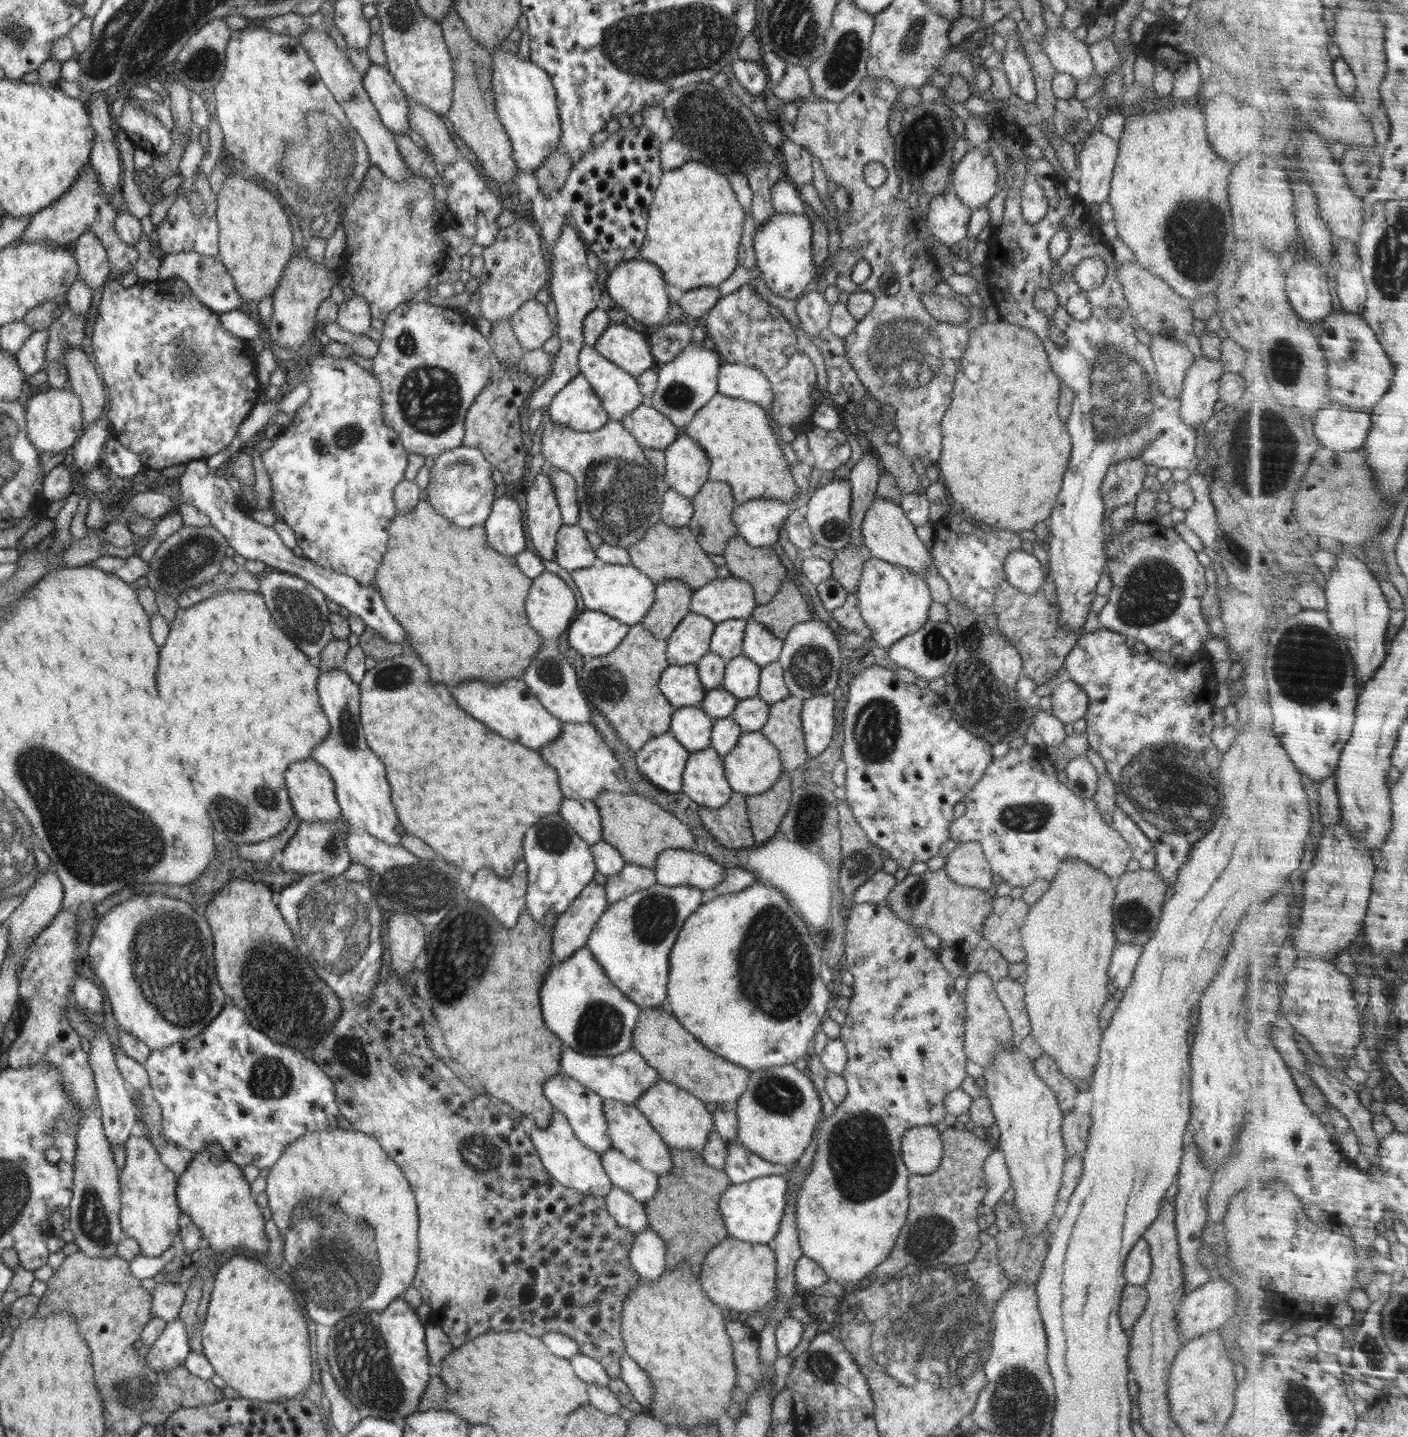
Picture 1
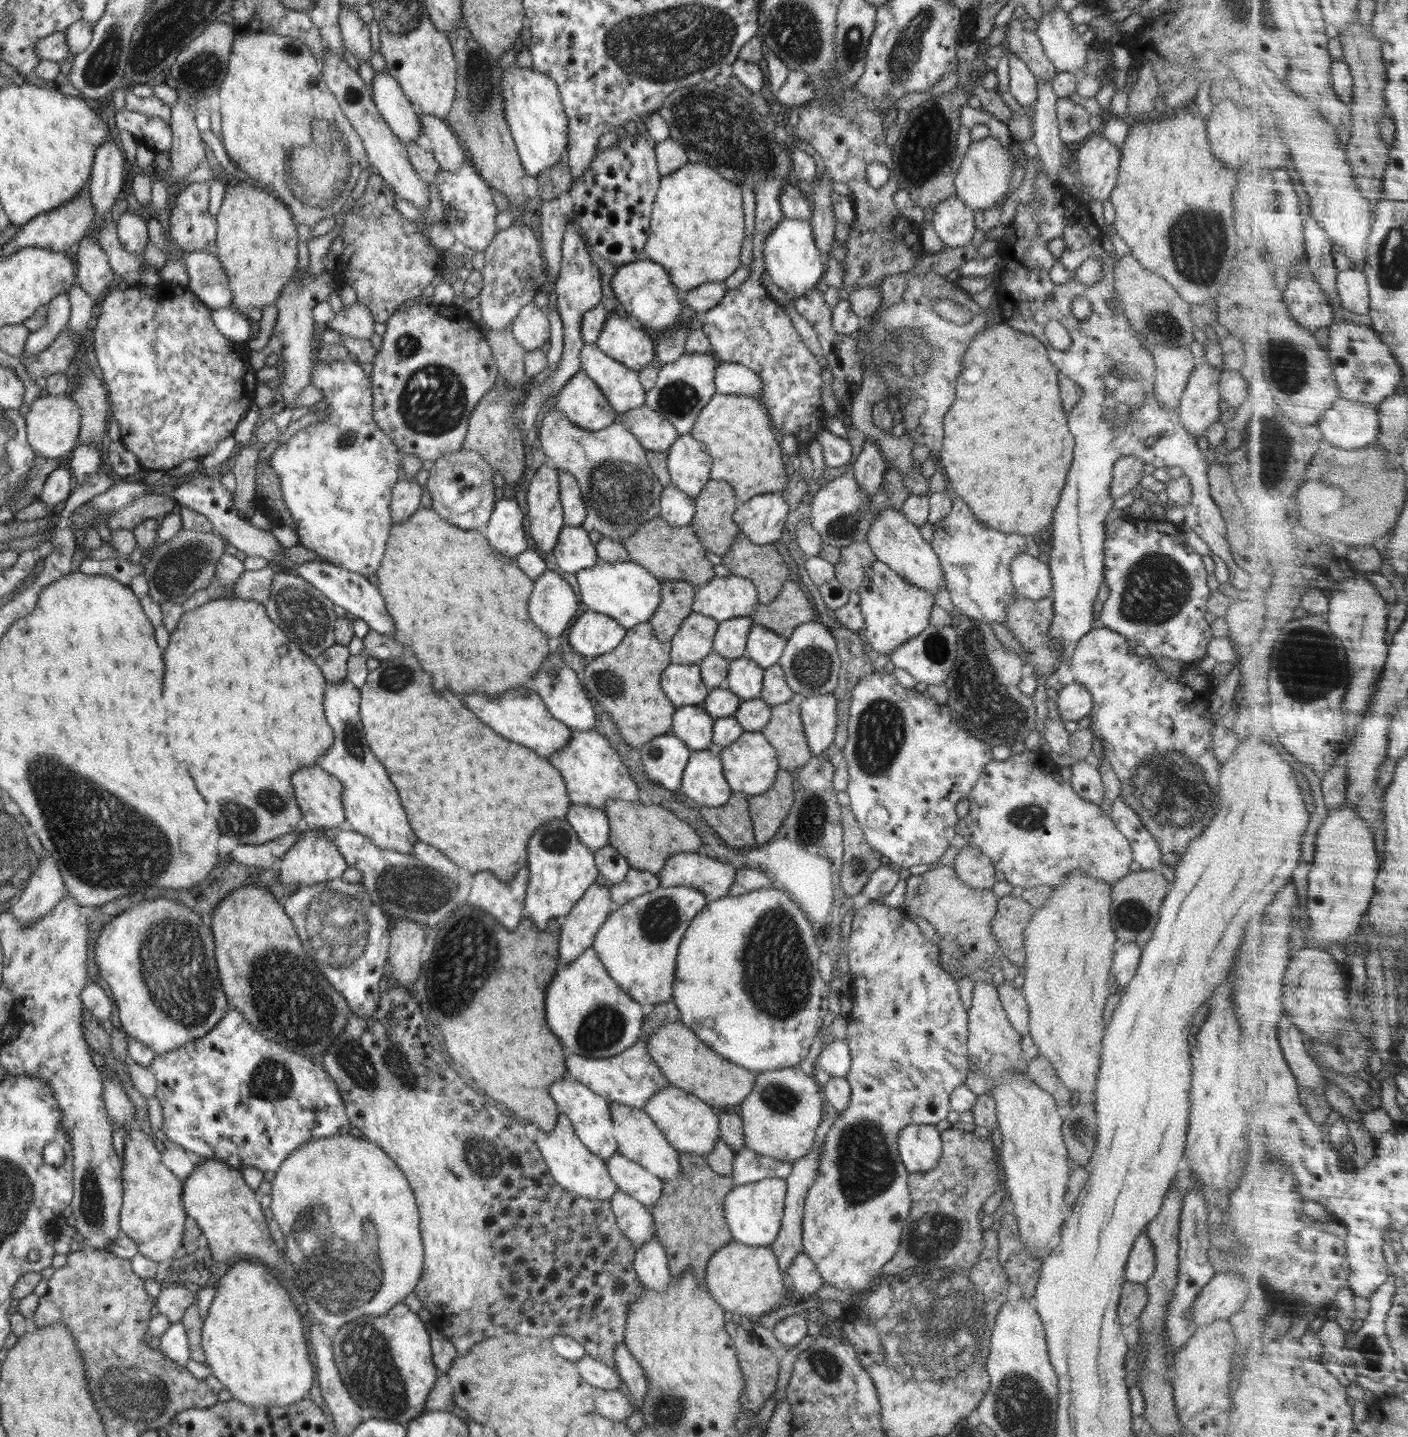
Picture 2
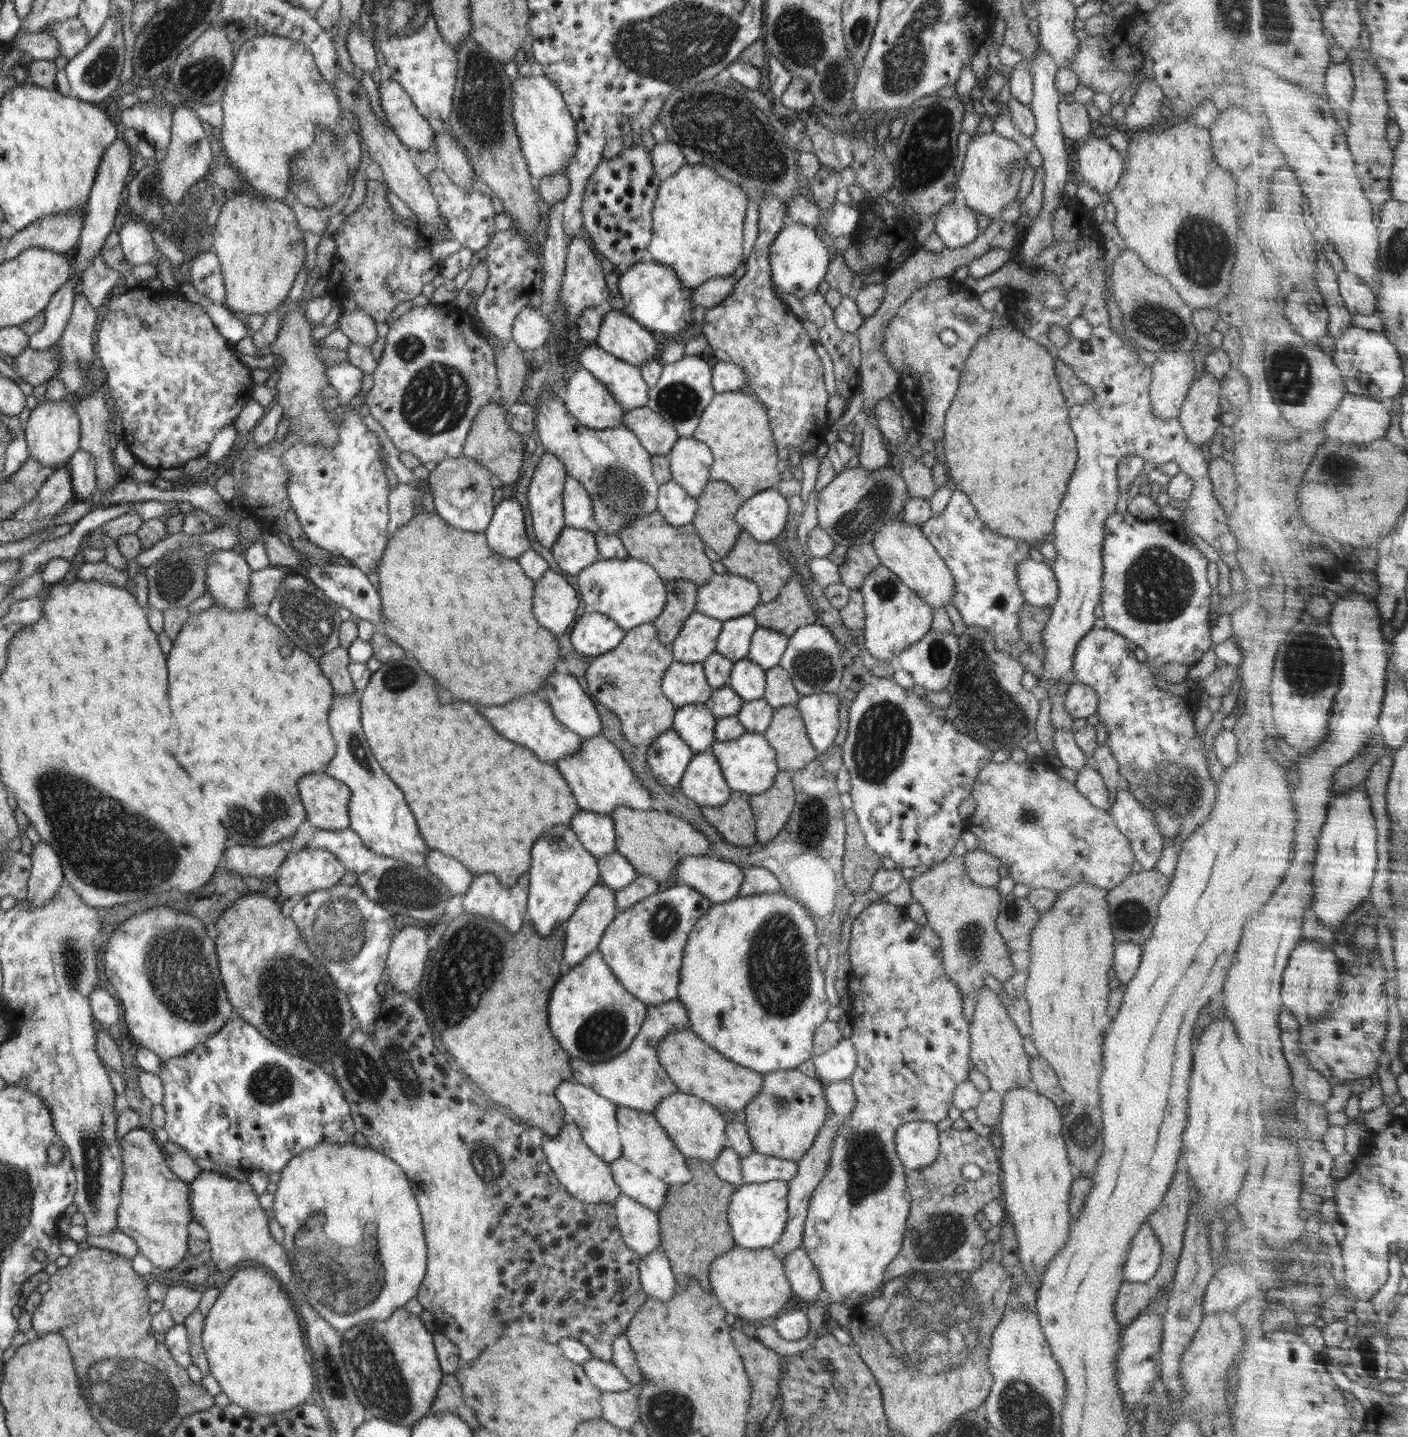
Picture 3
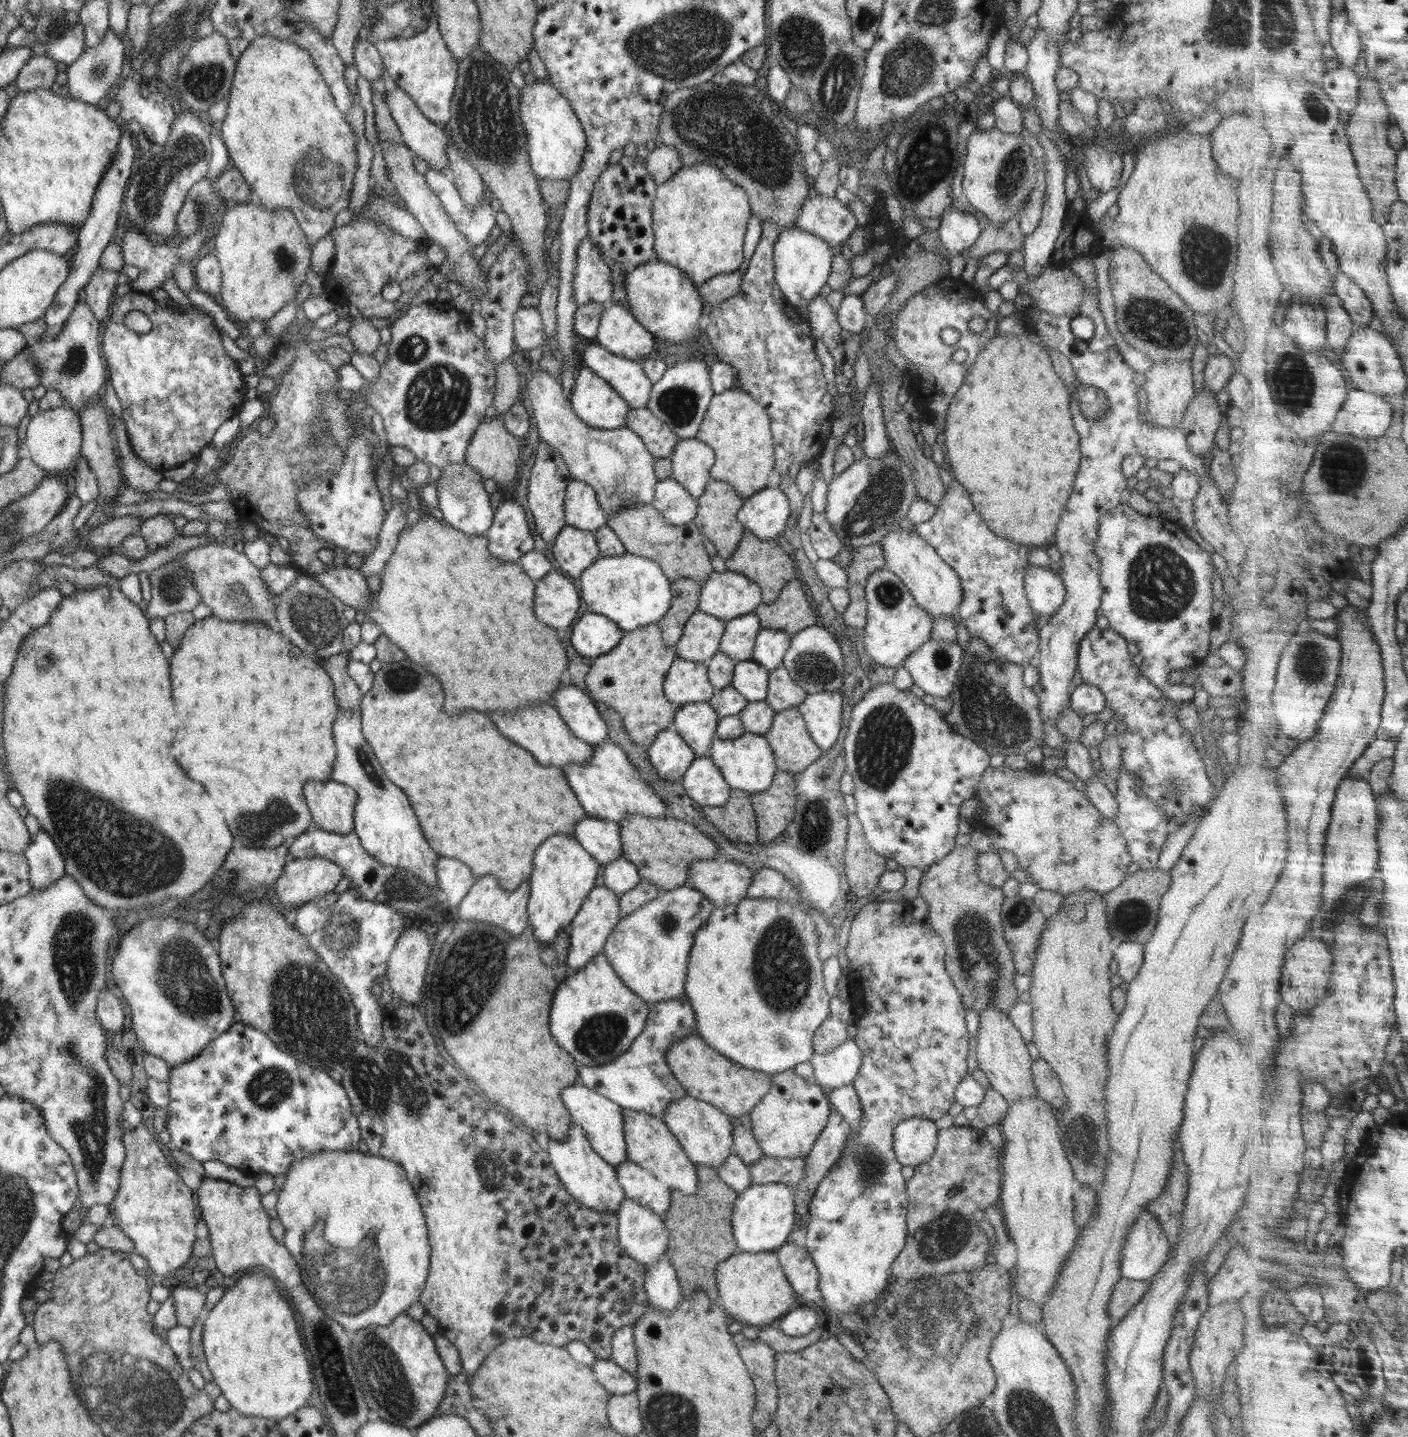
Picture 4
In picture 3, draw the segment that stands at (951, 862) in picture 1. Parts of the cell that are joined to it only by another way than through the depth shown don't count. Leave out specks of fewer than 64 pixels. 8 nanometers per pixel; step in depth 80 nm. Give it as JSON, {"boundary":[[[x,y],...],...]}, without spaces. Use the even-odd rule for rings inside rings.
{"boundary":[[[975,849],[964,854],[963,860],[965,871],[972,883],[982,887],[998,886],[1001,880],[998,872],[1001,862],[995,856],[982,849]]]}

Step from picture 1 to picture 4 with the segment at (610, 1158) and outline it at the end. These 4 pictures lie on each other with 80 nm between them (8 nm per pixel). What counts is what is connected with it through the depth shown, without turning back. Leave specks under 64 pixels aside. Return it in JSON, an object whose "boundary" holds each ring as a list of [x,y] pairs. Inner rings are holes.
{"boundary":[[[630,1159],[624,1160],[615,1169],[618,1184],[624,1189],[626,1197],[658,1215],[666,1214],[672,1194],[667,1184]]]}

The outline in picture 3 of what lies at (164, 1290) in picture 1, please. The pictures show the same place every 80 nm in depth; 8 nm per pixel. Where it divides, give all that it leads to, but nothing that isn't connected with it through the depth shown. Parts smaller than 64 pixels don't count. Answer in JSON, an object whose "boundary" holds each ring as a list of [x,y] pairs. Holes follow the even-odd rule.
{"boundary":[[[170,1286],[162,1301],[163,1309],[170,1313],[174,1322],[183,1324],[186,1317],[198,1308],[201,1292],[196,1286]]]}

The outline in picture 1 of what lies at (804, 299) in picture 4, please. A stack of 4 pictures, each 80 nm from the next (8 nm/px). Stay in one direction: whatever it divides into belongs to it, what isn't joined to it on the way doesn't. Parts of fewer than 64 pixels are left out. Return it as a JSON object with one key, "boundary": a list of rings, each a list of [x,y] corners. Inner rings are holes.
{"boundary":[[[774,213],[759,226],[753,237],[756,266],[766,286],[788,300],[797,300],[808,290],[820,268],[815,265],[812,252],[813,228],[807,216]]]}

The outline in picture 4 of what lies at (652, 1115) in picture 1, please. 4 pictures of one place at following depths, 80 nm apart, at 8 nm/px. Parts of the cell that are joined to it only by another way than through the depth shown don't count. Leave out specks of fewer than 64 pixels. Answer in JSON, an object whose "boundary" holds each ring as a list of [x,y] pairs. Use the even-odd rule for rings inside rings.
{"boundary":[[[686,1094],[672,1101],[660,1118],[676,1137],[686,1157],[696,1165],[706,1165],[716,1170],[730,1154],[734,1153],[732,1129],[735,1126],[735,1120],[708,1102]]]}

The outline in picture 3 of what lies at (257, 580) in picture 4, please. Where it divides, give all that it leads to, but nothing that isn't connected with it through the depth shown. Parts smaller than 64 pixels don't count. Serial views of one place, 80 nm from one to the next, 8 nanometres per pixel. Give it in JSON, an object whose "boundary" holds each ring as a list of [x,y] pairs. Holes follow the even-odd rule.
{"boundary":[[[213,550],[207,559],[206,592],[214,598],[214,605],[229,611],[254,607],[246,596],[252,571],[243,554]]]}

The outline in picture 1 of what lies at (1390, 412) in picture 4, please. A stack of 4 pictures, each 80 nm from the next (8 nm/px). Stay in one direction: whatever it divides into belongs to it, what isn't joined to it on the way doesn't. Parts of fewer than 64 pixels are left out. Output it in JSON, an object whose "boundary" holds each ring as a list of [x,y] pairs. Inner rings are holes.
{"boundary":[[[1332,402],[1328,408],[1318,412],[1315,428],[1323,448],[1350,452],[1368,444],[1374,419],[1372,413],[1356,411],[1344,407],[1340,402]]]}

